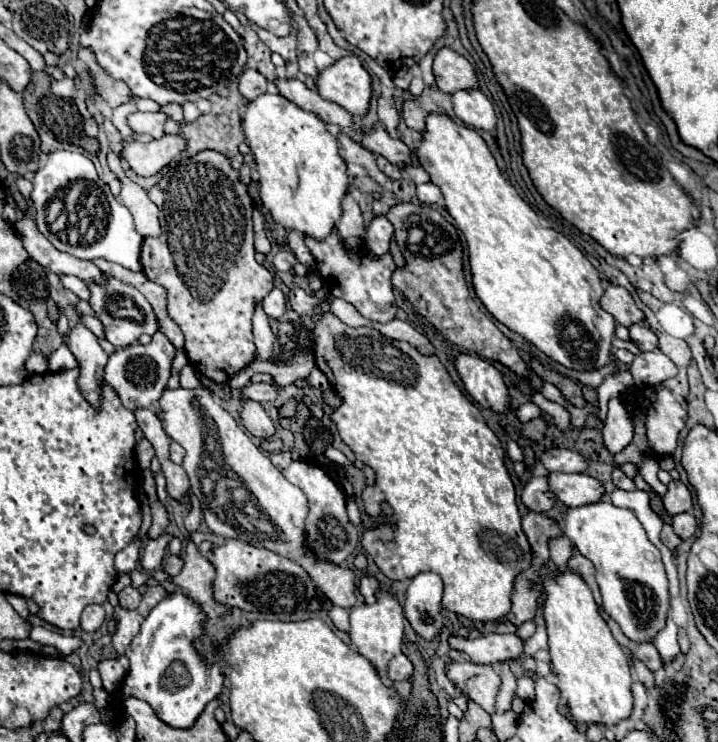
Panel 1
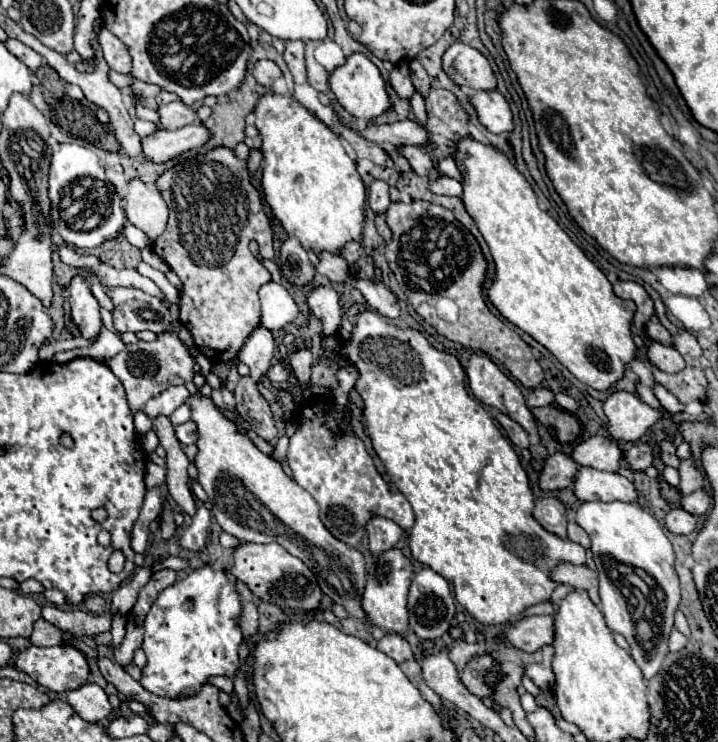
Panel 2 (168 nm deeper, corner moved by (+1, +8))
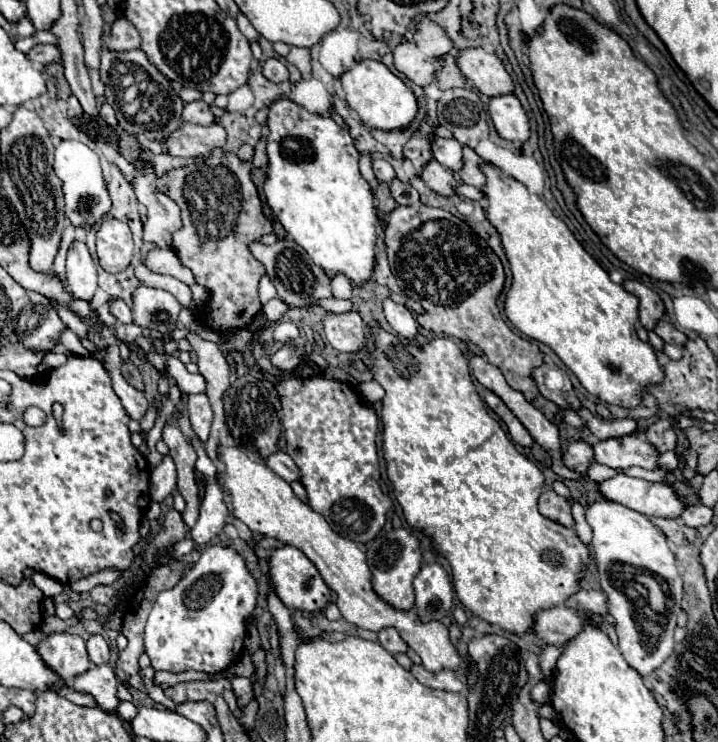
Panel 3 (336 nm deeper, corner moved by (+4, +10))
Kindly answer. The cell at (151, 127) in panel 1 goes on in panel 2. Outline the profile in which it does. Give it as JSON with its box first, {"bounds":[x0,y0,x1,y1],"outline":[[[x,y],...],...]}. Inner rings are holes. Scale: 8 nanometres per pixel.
{"bounds":[156,100,196,130],"outline":[[[180,100],[170,102],[170,104],[160,104],[160,106],[156,106],[156,112],[160,116],[158,128],[164,128],[164,130],[176,130],[180,126],[196,122],[194,110],[184,106]]]}

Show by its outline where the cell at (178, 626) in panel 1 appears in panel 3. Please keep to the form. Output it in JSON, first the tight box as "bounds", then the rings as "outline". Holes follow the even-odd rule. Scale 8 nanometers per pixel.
{"bounds":[145,544,257,674],"outline":[[[211,544],[203,548],[201,558],[181,578],[181,582],[157,596],[145,626],[145,654],[151,658],[155,670],[183,672],[183,670],[211,670],[211,674],[227,670],[227,666],[243,654],[243,640],[247,636],[247,620],[257,604],[257,580],[249,572],[245,560],[231,546]]]}

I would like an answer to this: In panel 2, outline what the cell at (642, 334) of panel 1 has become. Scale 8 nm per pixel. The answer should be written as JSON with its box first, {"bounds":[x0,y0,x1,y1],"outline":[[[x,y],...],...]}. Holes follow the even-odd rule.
{"bounds":[646,316,672,346],"outline":[[[652,316],[652,318],[646,322],[646,334],[648,334],[650,340],[656,340],[656,342],[660,342],[660,344],[666,344],[666,346],[672,344],[670,332],[658,322],[656,316]]]}

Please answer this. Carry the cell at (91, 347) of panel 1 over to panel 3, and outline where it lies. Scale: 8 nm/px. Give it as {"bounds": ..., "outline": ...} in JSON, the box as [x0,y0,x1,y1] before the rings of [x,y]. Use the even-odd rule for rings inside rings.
{"bounds":[67,240,97,300],"outline":[[[79,240],[67,250],[67,288],[81,300],[91,300],[97,290],[97,264]]]}

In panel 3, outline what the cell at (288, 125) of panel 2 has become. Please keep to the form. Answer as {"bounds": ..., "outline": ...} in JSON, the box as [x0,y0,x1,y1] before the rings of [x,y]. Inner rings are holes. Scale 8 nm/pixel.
{"bounds":[263,98,377,286],"outline":[[[289,98],[273,102],[267,120],[269,136],[267,156],[269,172],[263,186],[267,204],[271,206],[277,220],[283,224],[287,234],[305,248],[313,262],[329,276],[345,274],[353,286],[363,286],[375,270],[375,246],[377,246],[377,212],[375,196],[369,182],[361,176],[357,160],[359,152],[353,146],[353,138],[347,130],[335,124],[331,116],[321,116],[297,106]]]}

